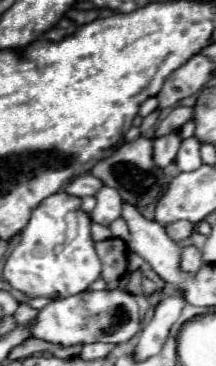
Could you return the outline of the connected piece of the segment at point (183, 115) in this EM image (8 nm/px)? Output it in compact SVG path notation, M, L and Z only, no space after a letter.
M176 106L158 126L156 136L164 136L168 132L178 132L190 118L192 118L192 106Z

